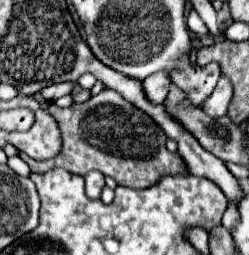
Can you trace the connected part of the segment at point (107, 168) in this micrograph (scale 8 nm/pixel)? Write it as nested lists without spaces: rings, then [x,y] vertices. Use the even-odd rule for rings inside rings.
[[[103,89],[99,95],[85,103],[75,103],[67,109],[59,109],[49,103],[45,107],[61,127],[63,149],[55,159],[33,161],[24,153],[19,156],[31,167],[31,173],[45,173],[49,169],[61,167],[75,175],[85,175],[89,171],[101,171],[105,177],[113,177],[117,185],[131,189],[147,189],[159,183],[161,177],[175,173],[187,175],[187,165],[179,153],[171,153],[165,147],[163,129],[141,109],[129,105],[117,91]]]

